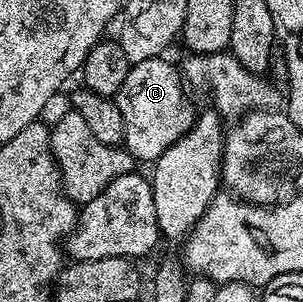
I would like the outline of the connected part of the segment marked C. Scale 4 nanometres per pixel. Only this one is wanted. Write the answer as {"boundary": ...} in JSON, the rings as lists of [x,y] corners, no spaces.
{"boundary":[[[160,56],[134,63],[129,76],[125,76],[125,84],[121,84],[113,99],[123,121],[122,145],[140,163],[154,163],[155,159],[163,156],[165,148],[181,140],[195,125],[197,110],[191,107],[187,99],[188,87],[180,71],[176,67],[174,70],[167,60]]]}

